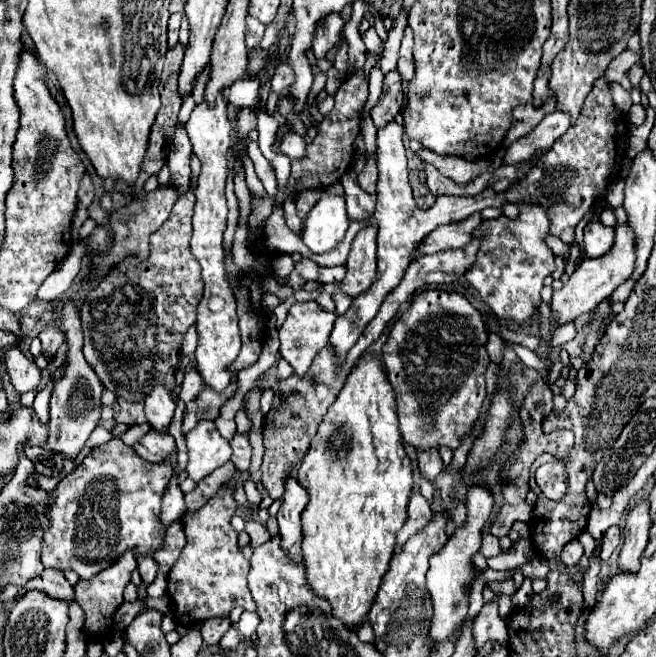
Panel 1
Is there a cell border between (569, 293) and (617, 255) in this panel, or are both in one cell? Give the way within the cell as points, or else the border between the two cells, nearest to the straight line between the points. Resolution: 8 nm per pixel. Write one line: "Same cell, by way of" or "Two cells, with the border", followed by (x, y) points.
Same cell, by way of (596, 280)

